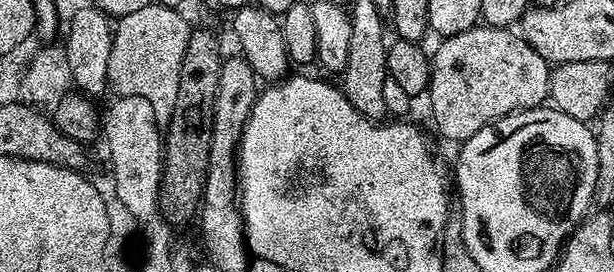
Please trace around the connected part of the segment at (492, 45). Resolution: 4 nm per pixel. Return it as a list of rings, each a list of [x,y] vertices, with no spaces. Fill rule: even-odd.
[[[478,23],[473,28],[460,31],[459,34],[453,34],[450,37],[443,36],[438,42],[438,50],[432,53],[430,60],[430,81],[428,88],[428,96],[430,95],[430,113],[434,116],[434,125],[438,128],[438,133],[442,137],[447,137],[450,141],[461,143],[469,139],[472,135],[476,135],[476,131],[480,131],[480,127],[492,125],[501,117],[507,117],[509,113],[521,113],[524,109],[537,109],[550,96],[550,71],[551,62],[545,61],[533,47],[528,44],[522,36],[520,36],[513,28],[495,27],[485,23]]]

